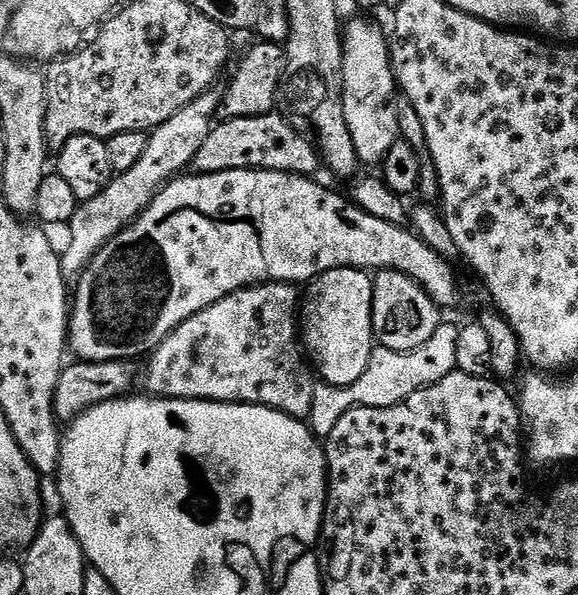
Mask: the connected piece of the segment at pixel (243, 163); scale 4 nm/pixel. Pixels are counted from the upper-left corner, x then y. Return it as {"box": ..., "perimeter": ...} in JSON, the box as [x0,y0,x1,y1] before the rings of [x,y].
{"box":[193,111,321,177],"perimeter":[[[276,111],[256,117],[227,117],[220,120],[209,131],[209,139],[201,143],[201,151],[197,151],[193,169],[196,174],[264,169],[311,177],[321,169],[321,158],[314,140],[296,128],[282,112]]]}

